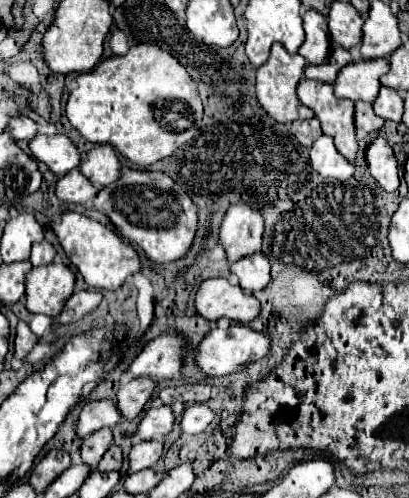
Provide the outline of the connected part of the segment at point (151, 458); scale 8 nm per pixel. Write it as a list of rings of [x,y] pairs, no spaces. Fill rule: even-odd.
[[[141,441],[137,445],[133,445],[131,453],[129,453],[129,465],[131,465],[131,473],[137,473],[141,469],[153,467],[163,455],[163,443],[161,441]]]

